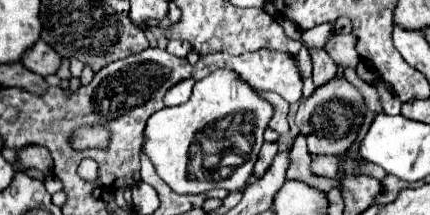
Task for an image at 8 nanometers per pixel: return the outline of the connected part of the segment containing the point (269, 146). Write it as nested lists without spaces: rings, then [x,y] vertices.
[[[264,143],[262,151],[258,155],[258,161],[254,165],[252,175],[254,177],[262,177],[262,173],[266,173],[266,169],[270,167],[270,163],[272,163],[272,159],[274,159],[276,153],[278,153],[278,143]]]

